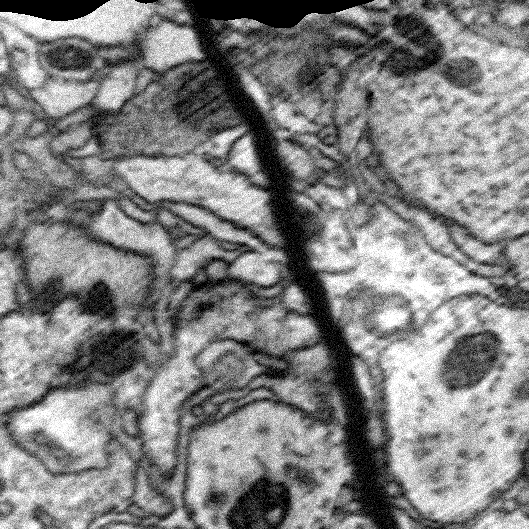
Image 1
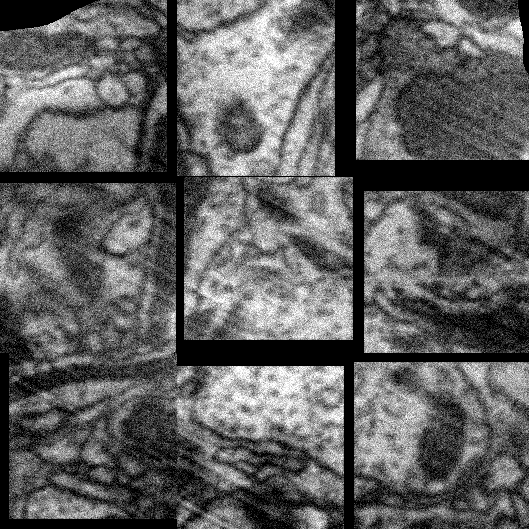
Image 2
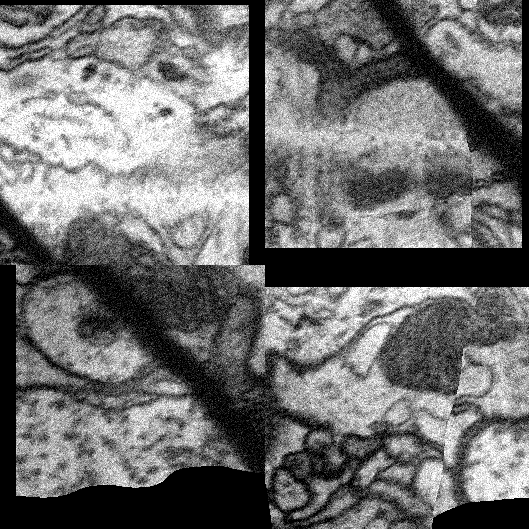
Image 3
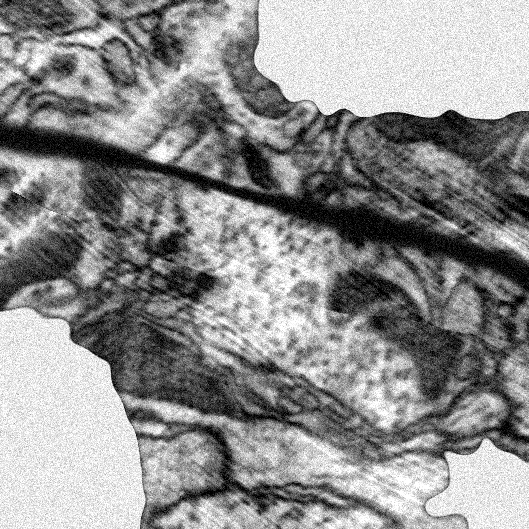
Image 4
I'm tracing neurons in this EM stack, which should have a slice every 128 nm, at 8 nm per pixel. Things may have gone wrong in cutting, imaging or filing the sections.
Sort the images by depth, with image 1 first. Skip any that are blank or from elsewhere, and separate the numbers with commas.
1, 3, 4, 2

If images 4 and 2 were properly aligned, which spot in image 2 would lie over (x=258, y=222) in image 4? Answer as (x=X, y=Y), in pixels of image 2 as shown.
(x=257, y=290)

